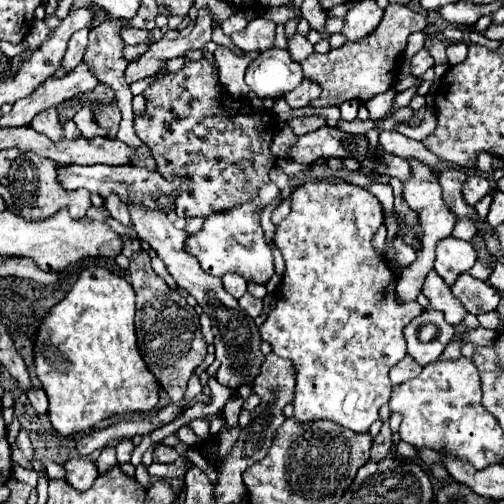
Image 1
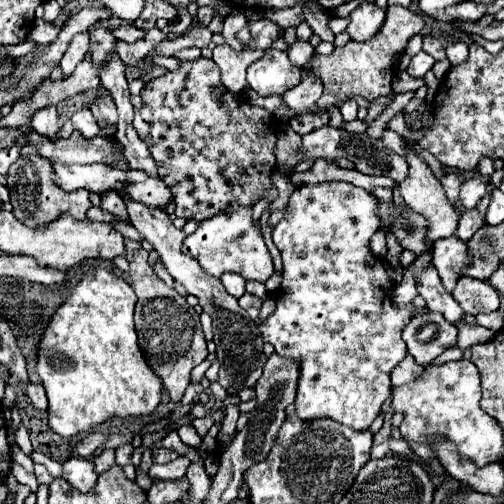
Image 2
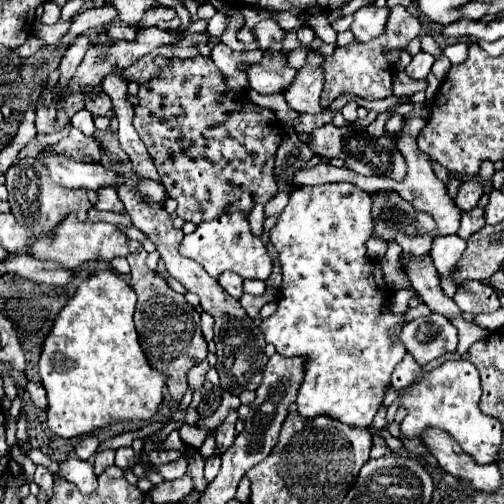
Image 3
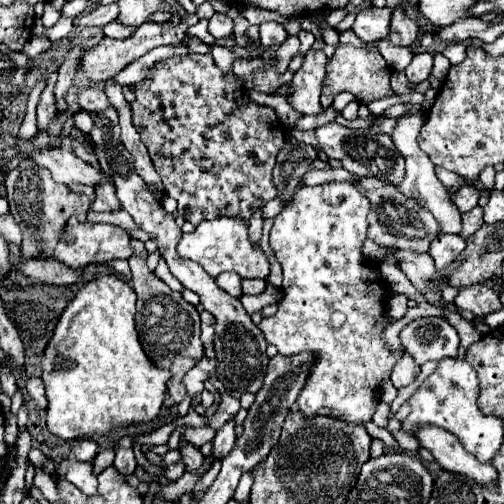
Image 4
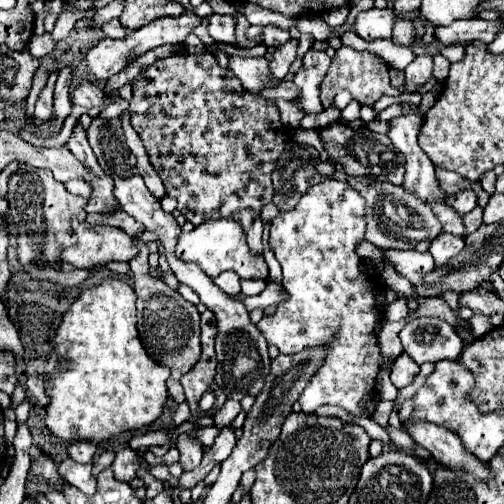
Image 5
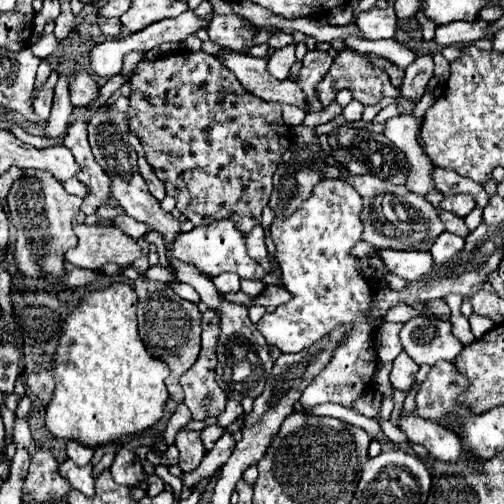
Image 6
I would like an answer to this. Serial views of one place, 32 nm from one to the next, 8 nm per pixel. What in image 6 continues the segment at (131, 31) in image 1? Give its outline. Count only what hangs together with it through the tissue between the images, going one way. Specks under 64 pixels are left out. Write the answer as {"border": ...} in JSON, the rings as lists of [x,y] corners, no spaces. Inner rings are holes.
{"border":[[[98,16],[96,22],[98,22],[100,30],[106,36],[118,36],[120,34],[120,22],[118,22],[118,18],[102,18],[102,16]]]}

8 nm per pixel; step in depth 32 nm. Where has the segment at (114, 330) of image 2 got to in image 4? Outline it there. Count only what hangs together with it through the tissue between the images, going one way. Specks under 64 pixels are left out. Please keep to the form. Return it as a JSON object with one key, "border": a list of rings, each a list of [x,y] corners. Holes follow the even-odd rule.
{"border":[[[112,274],[84,284],[76,298],[62,312],[42,360],[42,380],[46,384],[48,396],[46,426],[54,436],[62,440],[92,438],[92,434],[108,434],[120,426],[150,422],[160,414],[170,372],[156,368],[144,354],[134,328],[134,316],[136,294],[132,292],[132,286]]]}

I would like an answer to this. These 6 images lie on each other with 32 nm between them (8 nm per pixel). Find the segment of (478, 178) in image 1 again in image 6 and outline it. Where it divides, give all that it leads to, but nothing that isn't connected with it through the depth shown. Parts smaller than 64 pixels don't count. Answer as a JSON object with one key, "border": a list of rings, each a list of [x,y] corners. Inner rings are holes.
{"border":[[[456,194],[456,196],[448,196],[448,198],[444,198],[442,202],[440,202],[440,210],[446,210],[446,212],[452,212],[454,216],[460,216],[460,218],[464,218],[466,214],[470,214],[472,210],[474,210],[474,200],[472,200],[472,196],[468,196],[468,194]]]}

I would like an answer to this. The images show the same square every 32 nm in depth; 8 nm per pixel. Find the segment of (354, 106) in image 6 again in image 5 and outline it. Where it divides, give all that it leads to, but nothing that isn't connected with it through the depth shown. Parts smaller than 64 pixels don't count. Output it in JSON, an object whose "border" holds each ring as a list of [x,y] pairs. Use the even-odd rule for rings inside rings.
{"border":[[[352,100],[344,110],[342,110],[342,118],[346,120],[346,122],[354,122],[354,120],[358,120],[360,118],[360,104],[356,102],[356,100]]]}

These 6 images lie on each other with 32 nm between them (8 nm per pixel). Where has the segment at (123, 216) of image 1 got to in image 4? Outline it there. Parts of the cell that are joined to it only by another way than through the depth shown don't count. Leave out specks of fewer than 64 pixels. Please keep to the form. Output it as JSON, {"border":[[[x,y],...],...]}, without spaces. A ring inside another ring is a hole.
{"border":[[[104,180],[104,184],[96,184],[94,188],[94,202],[90,204],[90,210],[98,212],[98,210],[120,210],[122,204],[120,200],[116,200],[114,188],[110,180]]]}

